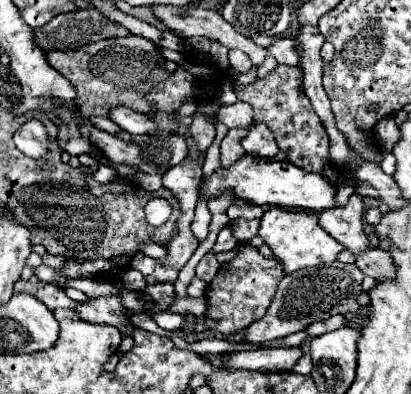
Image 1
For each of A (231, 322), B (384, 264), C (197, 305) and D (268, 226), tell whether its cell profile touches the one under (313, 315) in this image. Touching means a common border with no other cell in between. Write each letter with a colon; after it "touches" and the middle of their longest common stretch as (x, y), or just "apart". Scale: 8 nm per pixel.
A: touches (269, 304)
B: touches (359, 269)
C: apart
D: touches (311, 266)

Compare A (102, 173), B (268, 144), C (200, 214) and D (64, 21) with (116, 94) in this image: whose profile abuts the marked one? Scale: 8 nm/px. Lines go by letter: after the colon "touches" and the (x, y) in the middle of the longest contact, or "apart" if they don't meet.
A: apart
B: apart
C: apart
D: touches (88, 43)

